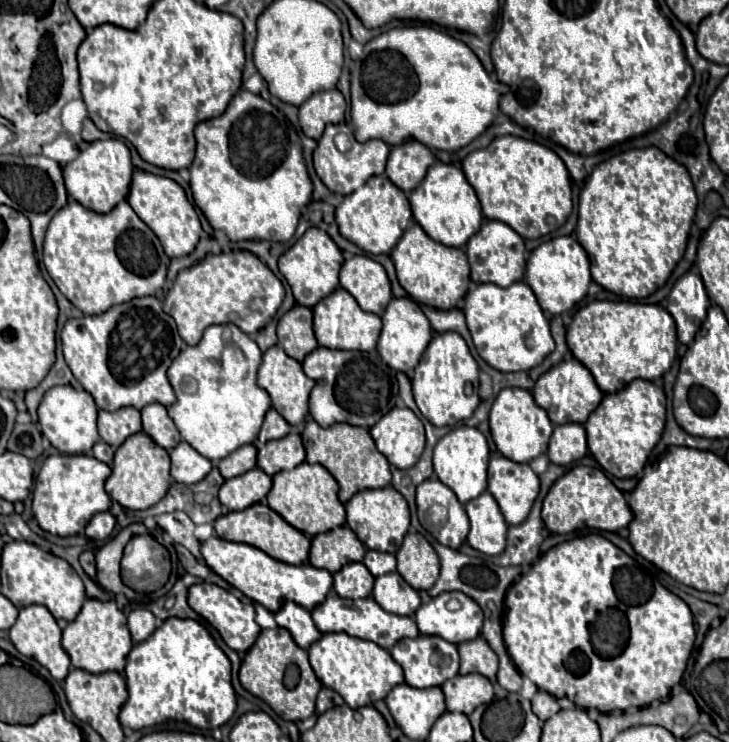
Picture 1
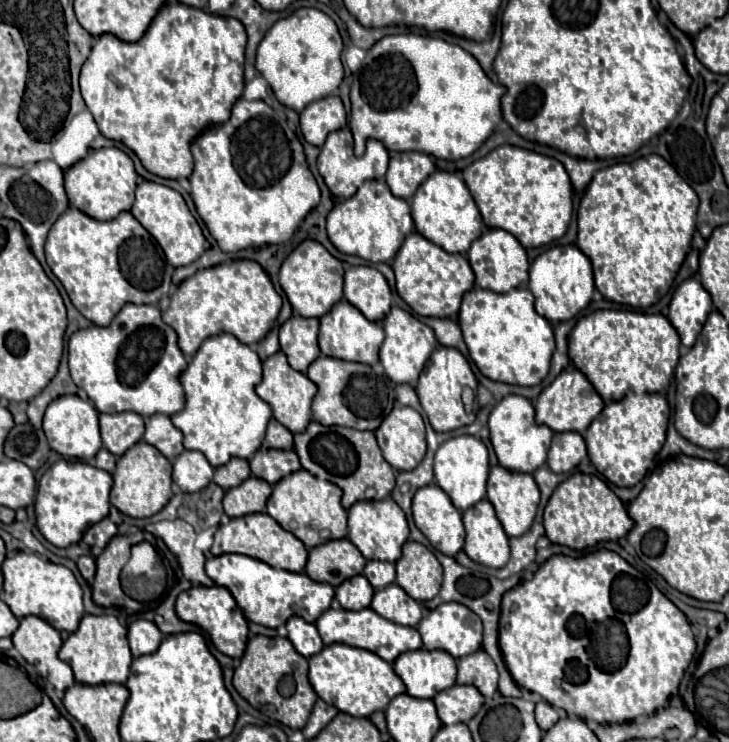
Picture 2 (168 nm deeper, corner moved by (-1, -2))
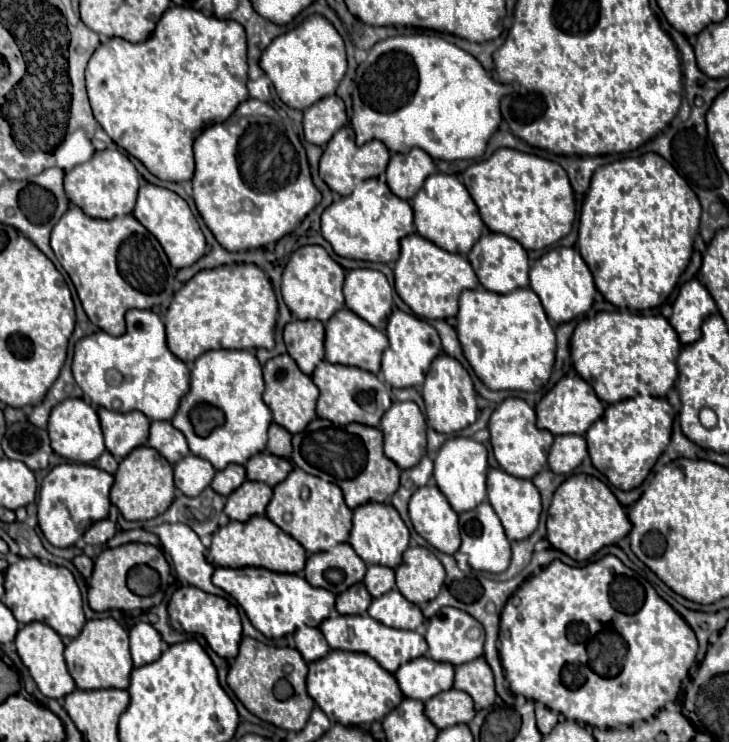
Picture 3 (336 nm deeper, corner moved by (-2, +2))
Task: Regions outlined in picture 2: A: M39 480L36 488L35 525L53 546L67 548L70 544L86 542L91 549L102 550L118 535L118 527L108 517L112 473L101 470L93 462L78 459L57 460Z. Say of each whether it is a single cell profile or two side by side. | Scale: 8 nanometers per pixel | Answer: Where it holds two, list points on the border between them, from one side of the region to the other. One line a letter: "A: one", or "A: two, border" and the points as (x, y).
A: two, border (107, 517), (103, 517), (92, 524), (81, 536), (82, 540)

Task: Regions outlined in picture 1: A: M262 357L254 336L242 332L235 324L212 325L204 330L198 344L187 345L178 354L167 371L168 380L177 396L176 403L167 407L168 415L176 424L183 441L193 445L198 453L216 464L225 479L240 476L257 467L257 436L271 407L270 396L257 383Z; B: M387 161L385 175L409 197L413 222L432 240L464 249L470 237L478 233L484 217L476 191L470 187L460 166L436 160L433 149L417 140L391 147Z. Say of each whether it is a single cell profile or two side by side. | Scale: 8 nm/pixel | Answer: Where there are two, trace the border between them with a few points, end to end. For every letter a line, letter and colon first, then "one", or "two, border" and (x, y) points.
A: two, border (255, 444), (248, 443), (237, 447), (216, 464)
B: two, border (436, 160), (427, 168), (424, 177), (417, 186), (407, 195)

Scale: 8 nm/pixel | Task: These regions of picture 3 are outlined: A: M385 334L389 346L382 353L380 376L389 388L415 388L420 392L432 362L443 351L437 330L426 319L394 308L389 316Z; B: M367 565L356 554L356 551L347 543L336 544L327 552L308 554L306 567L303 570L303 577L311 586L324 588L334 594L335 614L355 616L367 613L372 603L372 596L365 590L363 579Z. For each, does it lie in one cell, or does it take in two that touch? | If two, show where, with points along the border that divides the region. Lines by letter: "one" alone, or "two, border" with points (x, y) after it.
A: one
B: two, border (362, 582), (359, 581), (354, 585), (350, 585), (336, 598)

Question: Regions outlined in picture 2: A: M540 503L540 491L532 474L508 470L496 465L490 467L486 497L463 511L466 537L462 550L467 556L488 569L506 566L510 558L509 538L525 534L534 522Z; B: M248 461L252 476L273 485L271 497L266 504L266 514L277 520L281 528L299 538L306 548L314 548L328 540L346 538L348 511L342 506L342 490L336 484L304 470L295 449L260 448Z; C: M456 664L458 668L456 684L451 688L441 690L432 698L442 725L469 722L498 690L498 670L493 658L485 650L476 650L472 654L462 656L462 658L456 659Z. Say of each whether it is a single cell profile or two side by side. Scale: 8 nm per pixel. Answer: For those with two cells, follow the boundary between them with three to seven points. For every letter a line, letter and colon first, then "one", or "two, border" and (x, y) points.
A: two, border (486, 496), (504, 531), (510, 536)
B: two, border (301, 467), (279, 479), (273, 485)
C: two, border (456, 684), (473, 685), (487, 699)

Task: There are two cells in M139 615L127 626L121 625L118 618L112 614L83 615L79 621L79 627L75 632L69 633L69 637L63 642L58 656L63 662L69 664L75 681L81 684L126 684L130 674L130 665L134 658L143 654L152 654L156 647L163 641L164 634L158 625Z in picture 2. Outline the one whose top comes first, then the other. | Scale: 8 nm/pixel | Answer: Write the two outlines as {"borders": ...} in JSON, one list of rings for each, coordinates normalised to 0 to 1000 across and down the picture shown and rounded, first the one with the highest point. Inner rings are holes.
{"borders":[[[[154,827],[114,829],[108,845],[86,865],[80,884],[95,895],[103,918],[111,922],[173,922],[178,908],[178,896],[184,885],[176,865],[176,845],[166,842]]],[[[191,829],[189,834],[174,842],[176,865],[184,887],[196,881],[209,881],[225,858],[224,852],[218,849],[217,842],[209,837],[207,832],[199,836],[195,830]]]]}

